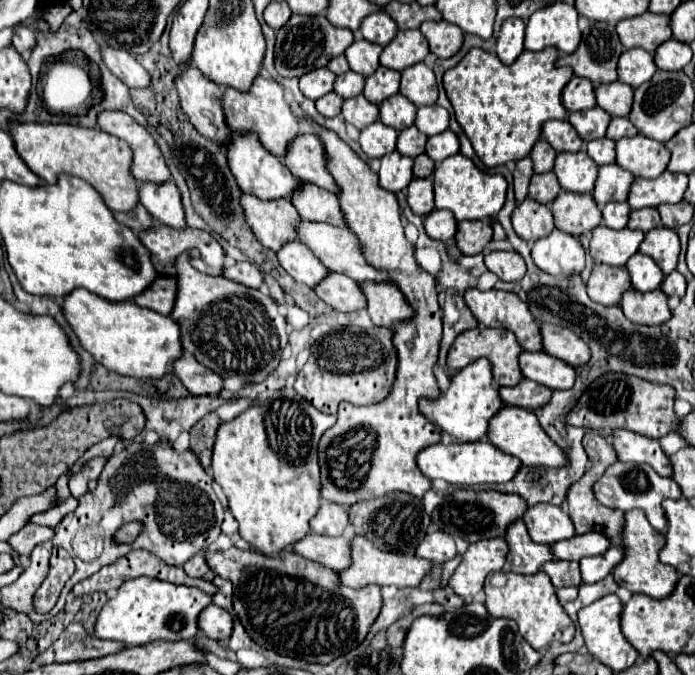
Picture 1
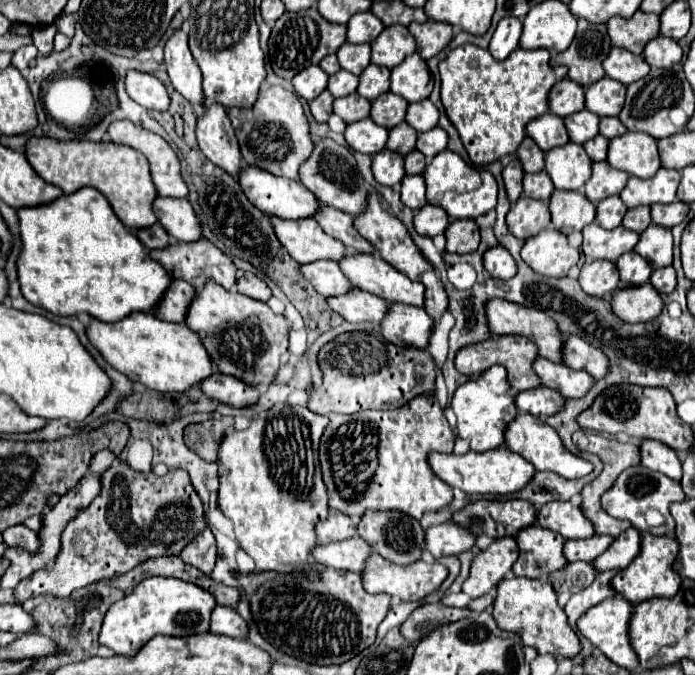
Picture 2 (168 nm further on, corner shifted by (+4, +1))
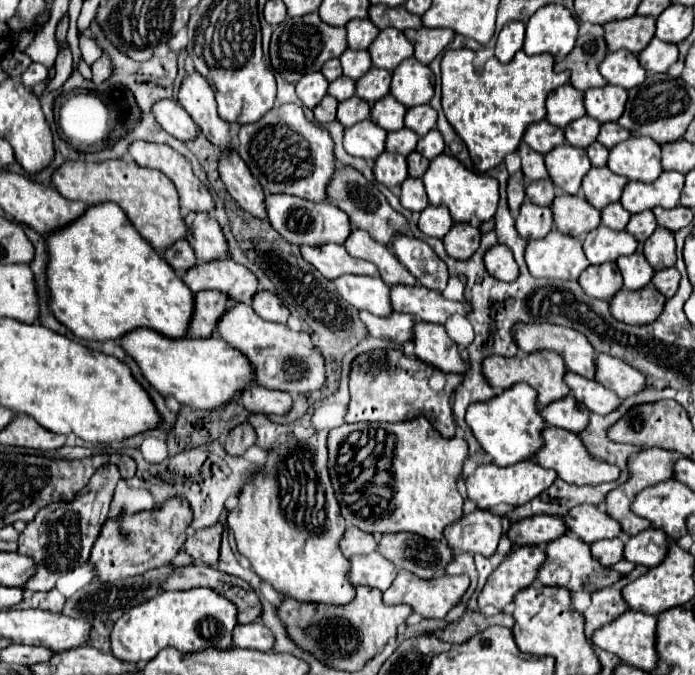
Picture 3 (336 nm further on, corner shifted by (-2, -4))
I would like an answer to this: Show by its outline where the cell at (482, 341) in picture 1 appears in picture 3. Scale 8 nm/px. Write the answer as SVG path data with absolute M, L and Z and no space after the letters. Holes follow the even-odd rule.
M534 352L534 354L526 354L526 356L514 356L514 358L490 356L484 362L484 374L486 374L488 382L498 392L504 392L506 388L512 388L514 384L520 384L520 382L532 386L538 392L538 404L540 406L548 406L550 402L556 402L556 400L566 398L570 394L570 388L564 382L566 364L556 352Z

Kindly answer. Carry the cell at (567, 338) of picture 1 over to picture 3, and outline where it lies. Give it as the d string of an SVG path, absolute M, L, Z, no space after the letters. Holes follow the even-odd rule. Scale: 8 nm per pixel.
M598 354L596 382L616 392L622 400L646 388L646 376L640 370L632 368L628 362L620 358L612 358L606 354Z

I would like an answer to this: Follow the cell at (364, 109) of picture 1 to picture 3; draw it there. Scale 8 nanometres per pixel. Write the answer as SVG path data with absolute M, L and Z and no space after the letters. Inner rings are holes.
M352 96L352 98L348 98L348 100L344 100L344 102L338 104L336 120L342 126L346 126L346 128L354 126L356 122L362 122L368 116L370 116L370 106L368 106L368 102L364 102L358 96Z

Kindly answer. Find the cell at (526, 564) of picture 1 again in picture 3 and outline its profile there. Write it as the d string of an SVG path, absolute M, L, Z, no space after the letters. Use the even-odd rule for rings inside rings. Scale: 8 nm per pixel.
M568 532L566 536L550 542L546 546L546 568L542 568L542 572L538 572L538 580L544 586L562 586L568 588L570 592L596 592L602 588L608 588L612 584L616 584L622 574L614 572L610 568L604 568L592 554L590 554L590 544L586 544L584 540L580 540L578 536L574 536L574 532Z

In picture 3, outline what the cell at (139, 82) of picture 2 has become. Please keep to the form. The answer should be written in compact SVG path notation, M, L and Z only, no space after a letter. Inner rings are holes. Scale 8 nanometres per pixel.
M160 100L154 106L154 116L158 124L176 140L190 142L198 138L198 126L176 100Z

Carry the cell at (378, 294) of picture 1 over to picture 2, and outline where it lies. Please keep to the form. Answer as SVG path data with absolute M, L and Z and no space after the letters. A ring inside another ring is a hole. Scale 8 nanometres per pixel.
M388 303L388 313L380 323L380 333L392 343L406 343L422 349L428 347L432 325L434 321L424 307Z

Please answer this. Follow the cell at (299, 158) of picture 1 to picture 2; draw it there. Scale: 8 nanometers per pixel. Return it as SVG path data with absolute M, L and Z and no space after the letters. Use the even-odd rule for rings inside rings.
M322 139L314 143L312 155L300 165L300 183L306 189L310 189L320 203L326 203L350 215L358 215L364 209L366 195L370 191L370 185L364 181L364 177L356 167L352 151L348 147L334 143L332 139Z

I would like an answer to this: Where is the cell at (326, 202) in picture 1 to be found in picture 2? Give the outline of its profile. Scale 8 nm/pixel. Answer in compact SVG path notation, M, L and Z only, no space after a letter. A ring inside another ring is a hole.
M320 205L318 209L320 211L314 213L314 219L318 221L318 225L330 237L342 241L348 251L360 251L360 253L372 253L374 251L374 247L354 229L354 225L352 225L354 217L352 215L338 211L330 205Z

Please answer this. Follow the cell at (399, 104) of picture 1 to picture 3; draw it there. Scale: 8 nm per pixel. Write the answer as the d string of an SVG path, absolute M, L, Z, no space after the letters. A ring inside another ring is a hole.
M384 96L382 100L378 100L372 110L370 110L370 118L376 126L384 128L386 132L394 132L400 130L404 126L404 116L406 116L406 106L400 104L398 100L394 100L394 96Z

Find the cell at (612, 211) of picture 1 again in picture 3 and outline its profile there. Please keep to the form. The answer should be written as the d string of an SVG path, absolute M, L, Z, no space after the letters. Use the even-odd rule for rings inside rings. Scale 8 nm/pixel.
M612 202L602 210L602 224L612 230L624 230L628 224L630 214L624 210L620 202Z

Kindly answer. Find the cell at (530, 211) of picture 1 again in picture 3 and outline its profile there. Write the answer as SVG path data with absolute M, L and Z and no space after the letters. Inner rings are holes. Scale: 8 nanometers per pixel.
M524 202L520 208L520 214L516 218L516 230L518 234L530 242L544 238L552 230L552 210L544 206L536 206L530 202Z

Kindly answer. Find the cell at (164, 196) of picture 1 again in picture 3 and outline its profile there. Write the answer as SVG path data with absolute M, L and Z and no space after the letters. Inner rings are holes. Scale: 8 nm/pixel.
M186 214L186 224L190 228L190 244L194 244L194 252L198 262L212 262L230 258L228 242L218 226L218 222L210 214Z

